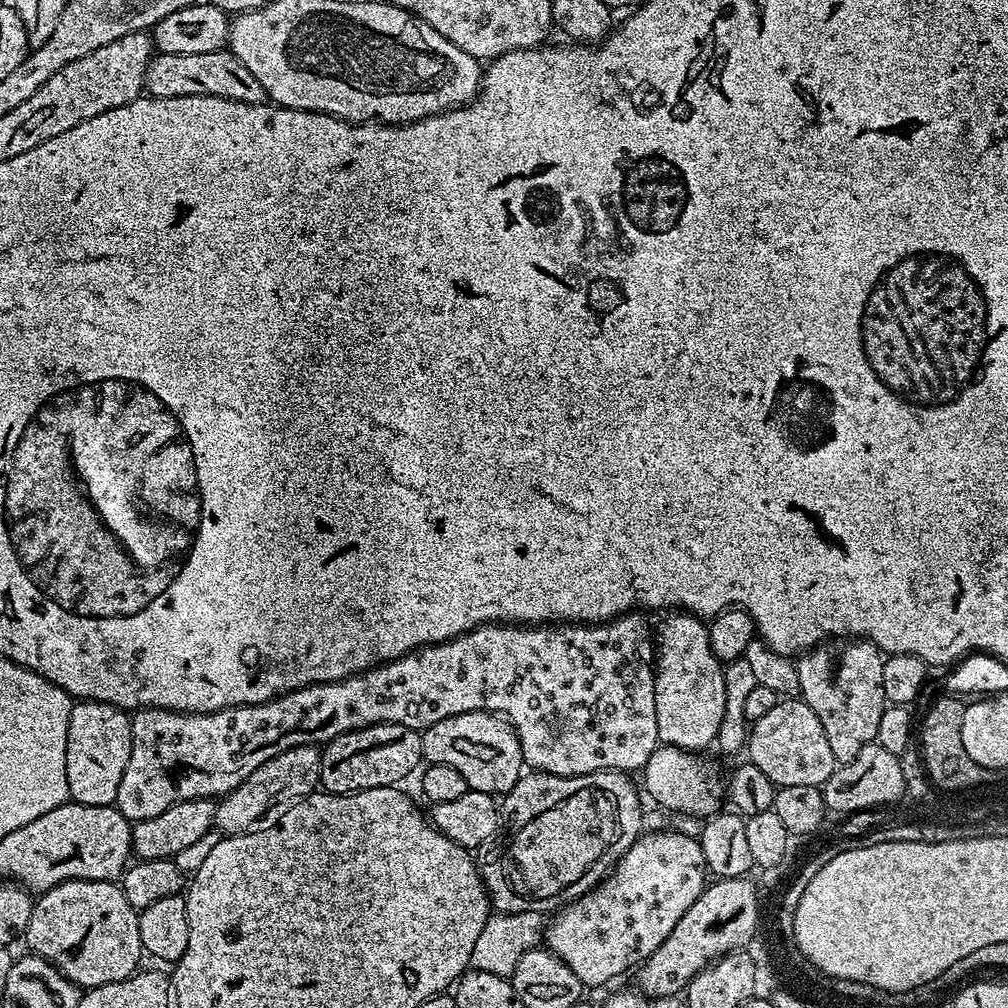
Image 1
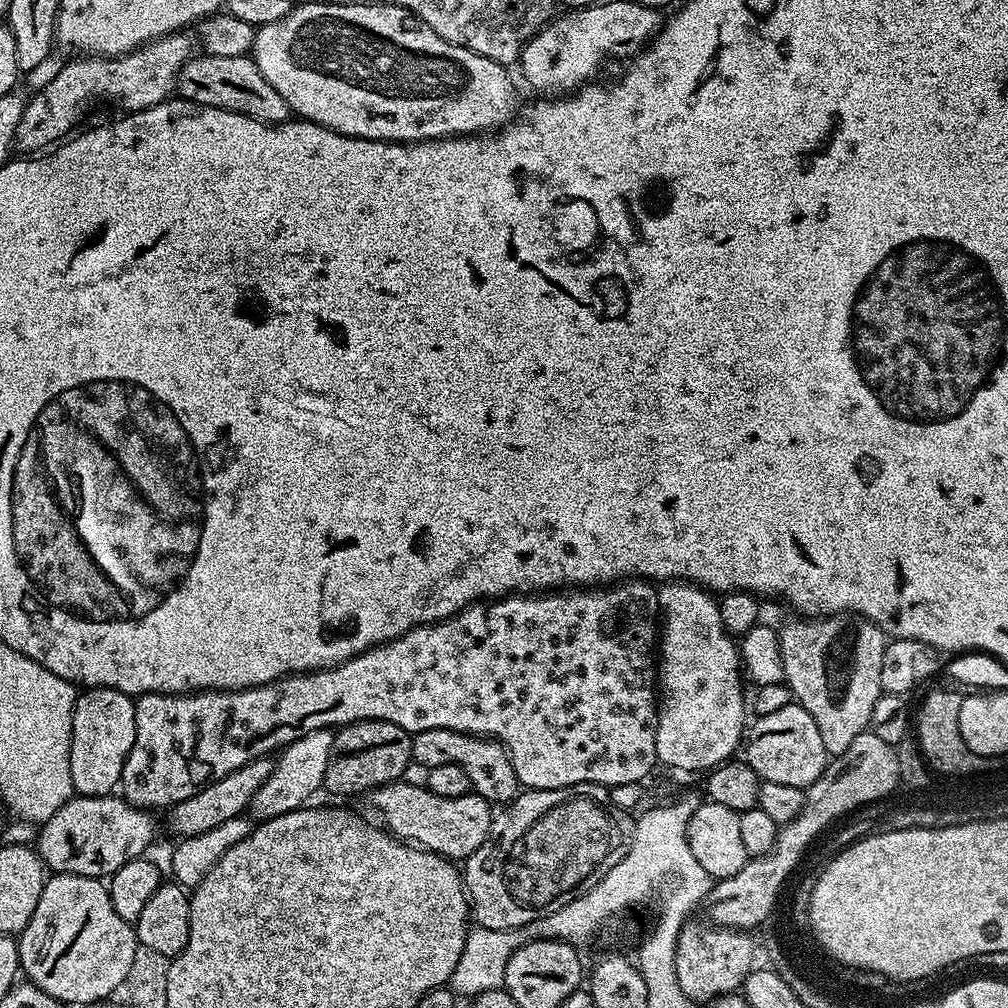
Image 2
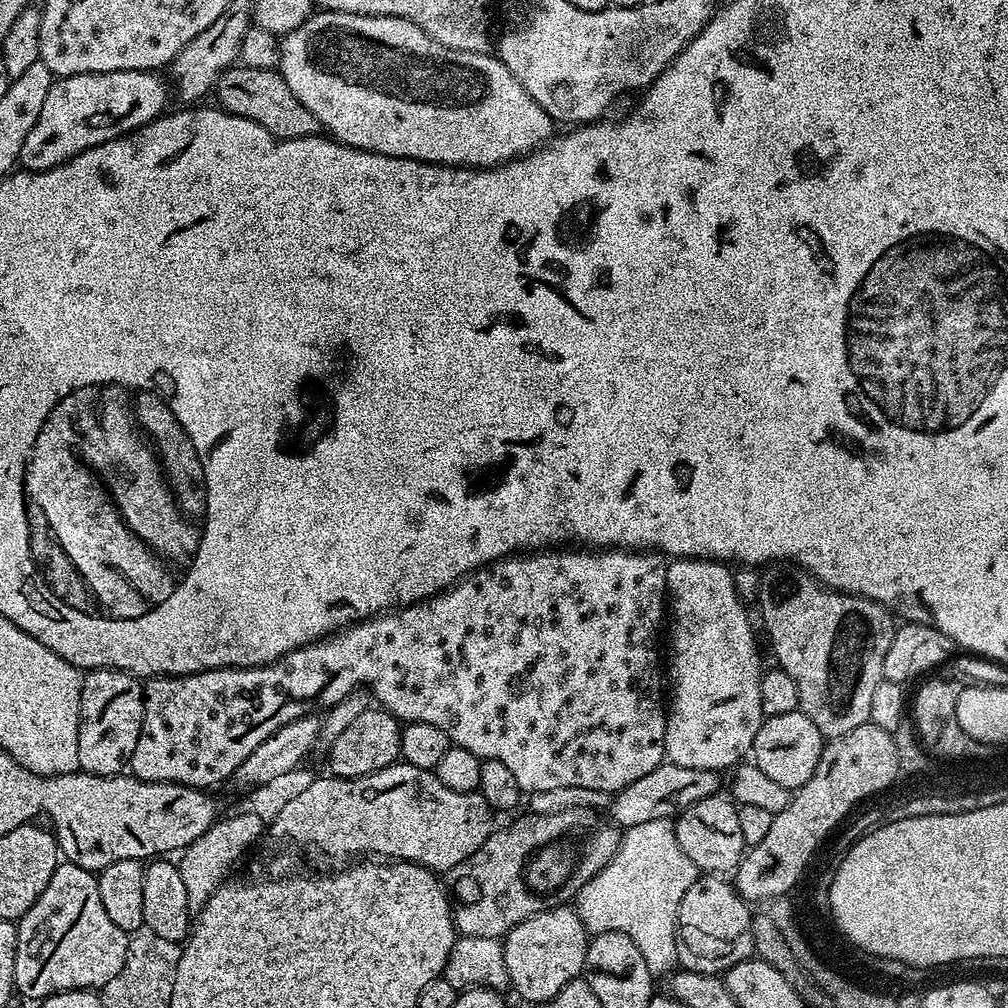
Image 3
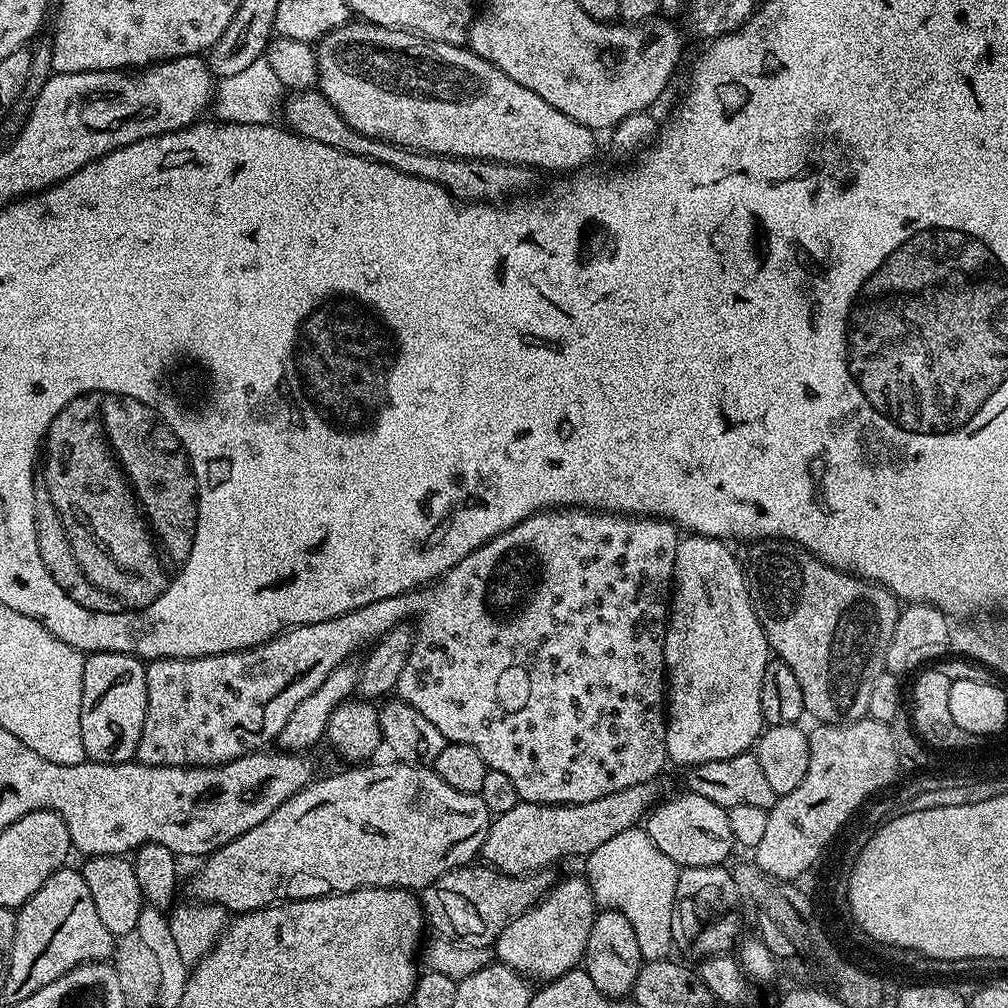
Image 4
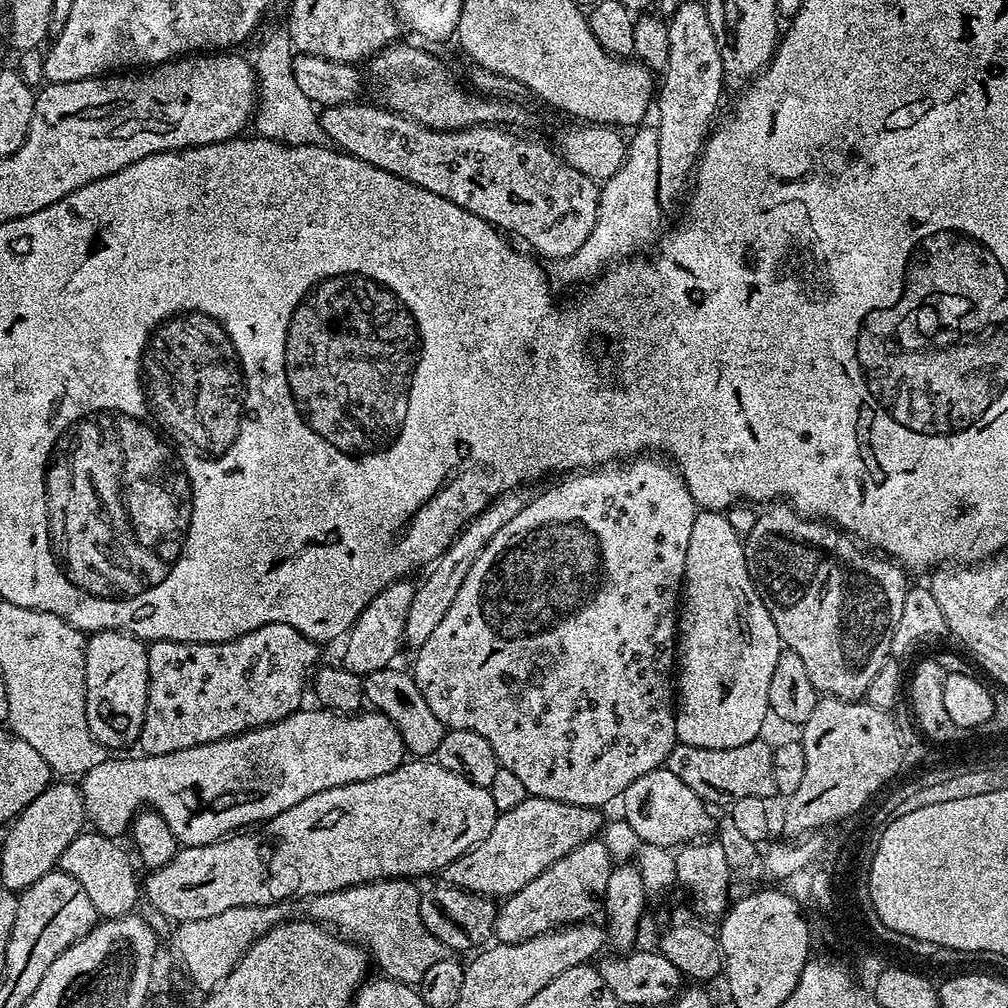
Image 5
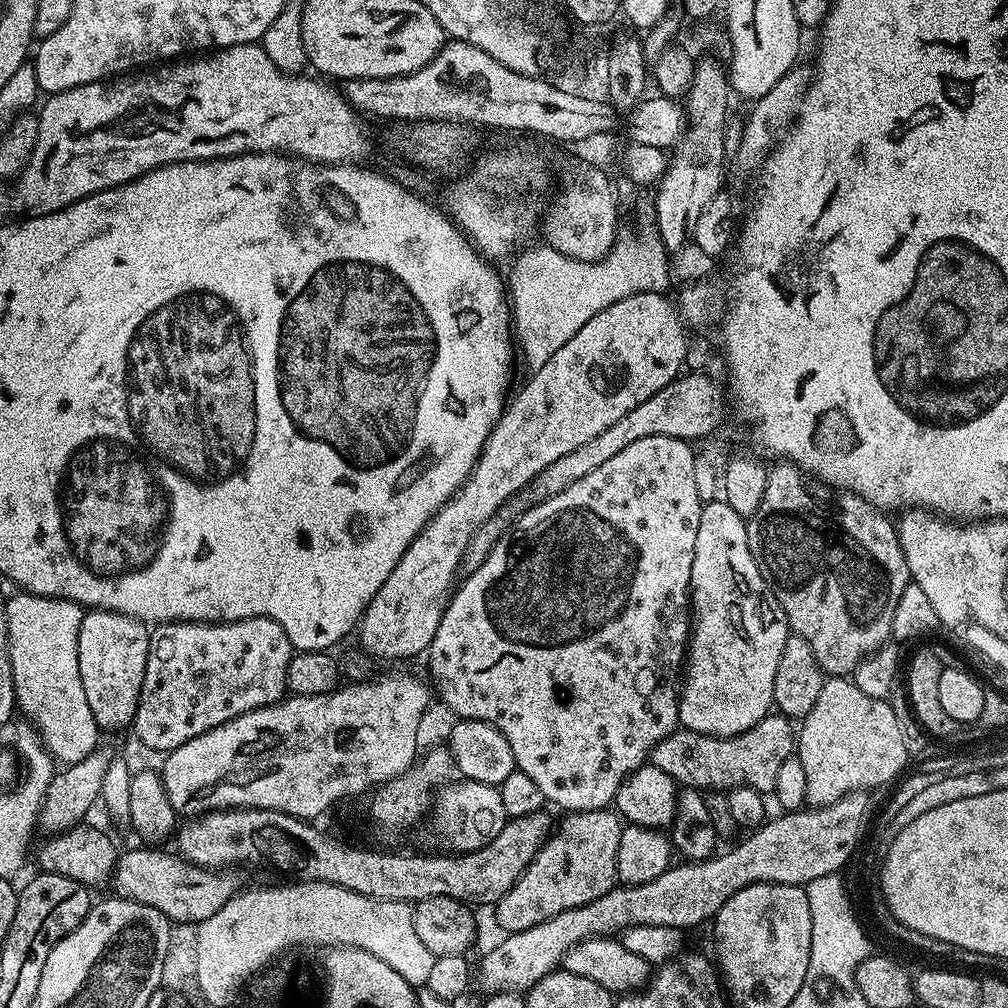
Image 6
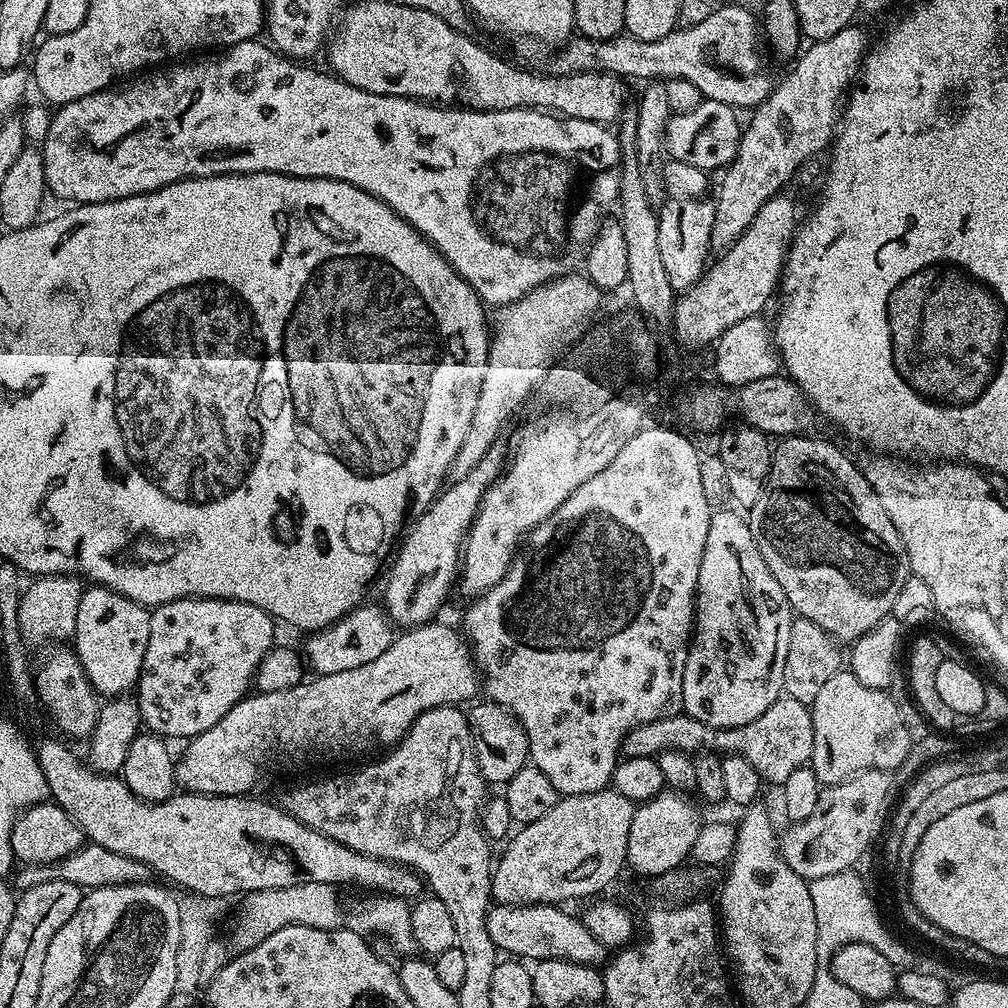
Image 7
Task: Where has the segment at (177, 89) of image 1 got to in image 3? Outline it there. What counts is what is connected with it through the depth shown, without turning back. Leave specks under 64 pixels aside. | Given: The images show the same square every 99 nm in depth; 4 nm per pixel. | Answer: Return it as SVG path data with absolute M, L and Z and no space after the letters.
M233 66L216 79L214 96L217 96L219 107L225 112L233 112L247 120L258 122L266 131L278 140L293 140L317 135L321 131L318 118L294 98L294 90L286 86L279 71L270 68L249 68Z

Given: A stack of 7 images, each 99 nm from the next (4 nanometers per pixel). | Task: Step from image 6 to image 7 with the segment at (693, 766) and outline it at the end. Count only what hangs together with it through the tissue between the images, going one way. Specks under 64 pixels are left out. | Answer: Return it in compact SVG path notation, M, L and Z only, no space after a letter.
M781 695L754 722L737 728L711 728L698 718L681 714L655 720L636 729L624 742L623 755L627 758L657 757L662 752L687 754L715 753L741 756L754 770L758 770L765 785L783 786L794 770L805 767L812 759L814 750L814 722L811 707L794 698Z

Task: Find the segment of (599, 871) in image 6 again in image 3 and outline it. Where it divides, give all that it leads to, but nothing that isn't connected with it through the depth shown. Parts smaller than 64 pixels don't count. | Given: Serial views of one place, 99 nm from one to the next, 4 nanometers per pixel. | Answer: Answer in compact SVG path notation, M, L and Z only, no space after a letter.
M575 907L551 908L526 918L526 922L511 928L502 940L511 991L529 1000L532 1006L554 998L562 986L583 973L589 939L590 933Z

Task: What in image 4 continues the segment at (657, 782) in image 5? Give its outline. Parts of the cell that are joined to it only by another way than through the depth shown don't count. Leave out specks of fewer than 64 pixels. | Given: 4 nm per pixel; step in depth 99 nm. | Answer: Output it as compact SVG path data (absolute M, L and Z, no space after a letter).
M681 790L677 796L663 800L649 811L642 824L654 844L677 866L693 868L710 864L723 865L724 859L734 849L728 809L710 802L710 798L702 798L702 794L687 790Z

